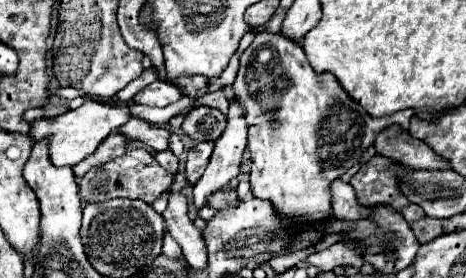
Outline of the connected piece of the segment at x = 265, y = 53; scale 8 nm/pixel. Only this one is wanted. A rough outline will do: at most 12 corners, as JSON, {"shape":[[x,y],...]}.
{"shape":[[261,30],[231,88],[253,196],[319,228],[369,116],[301,44]]}

